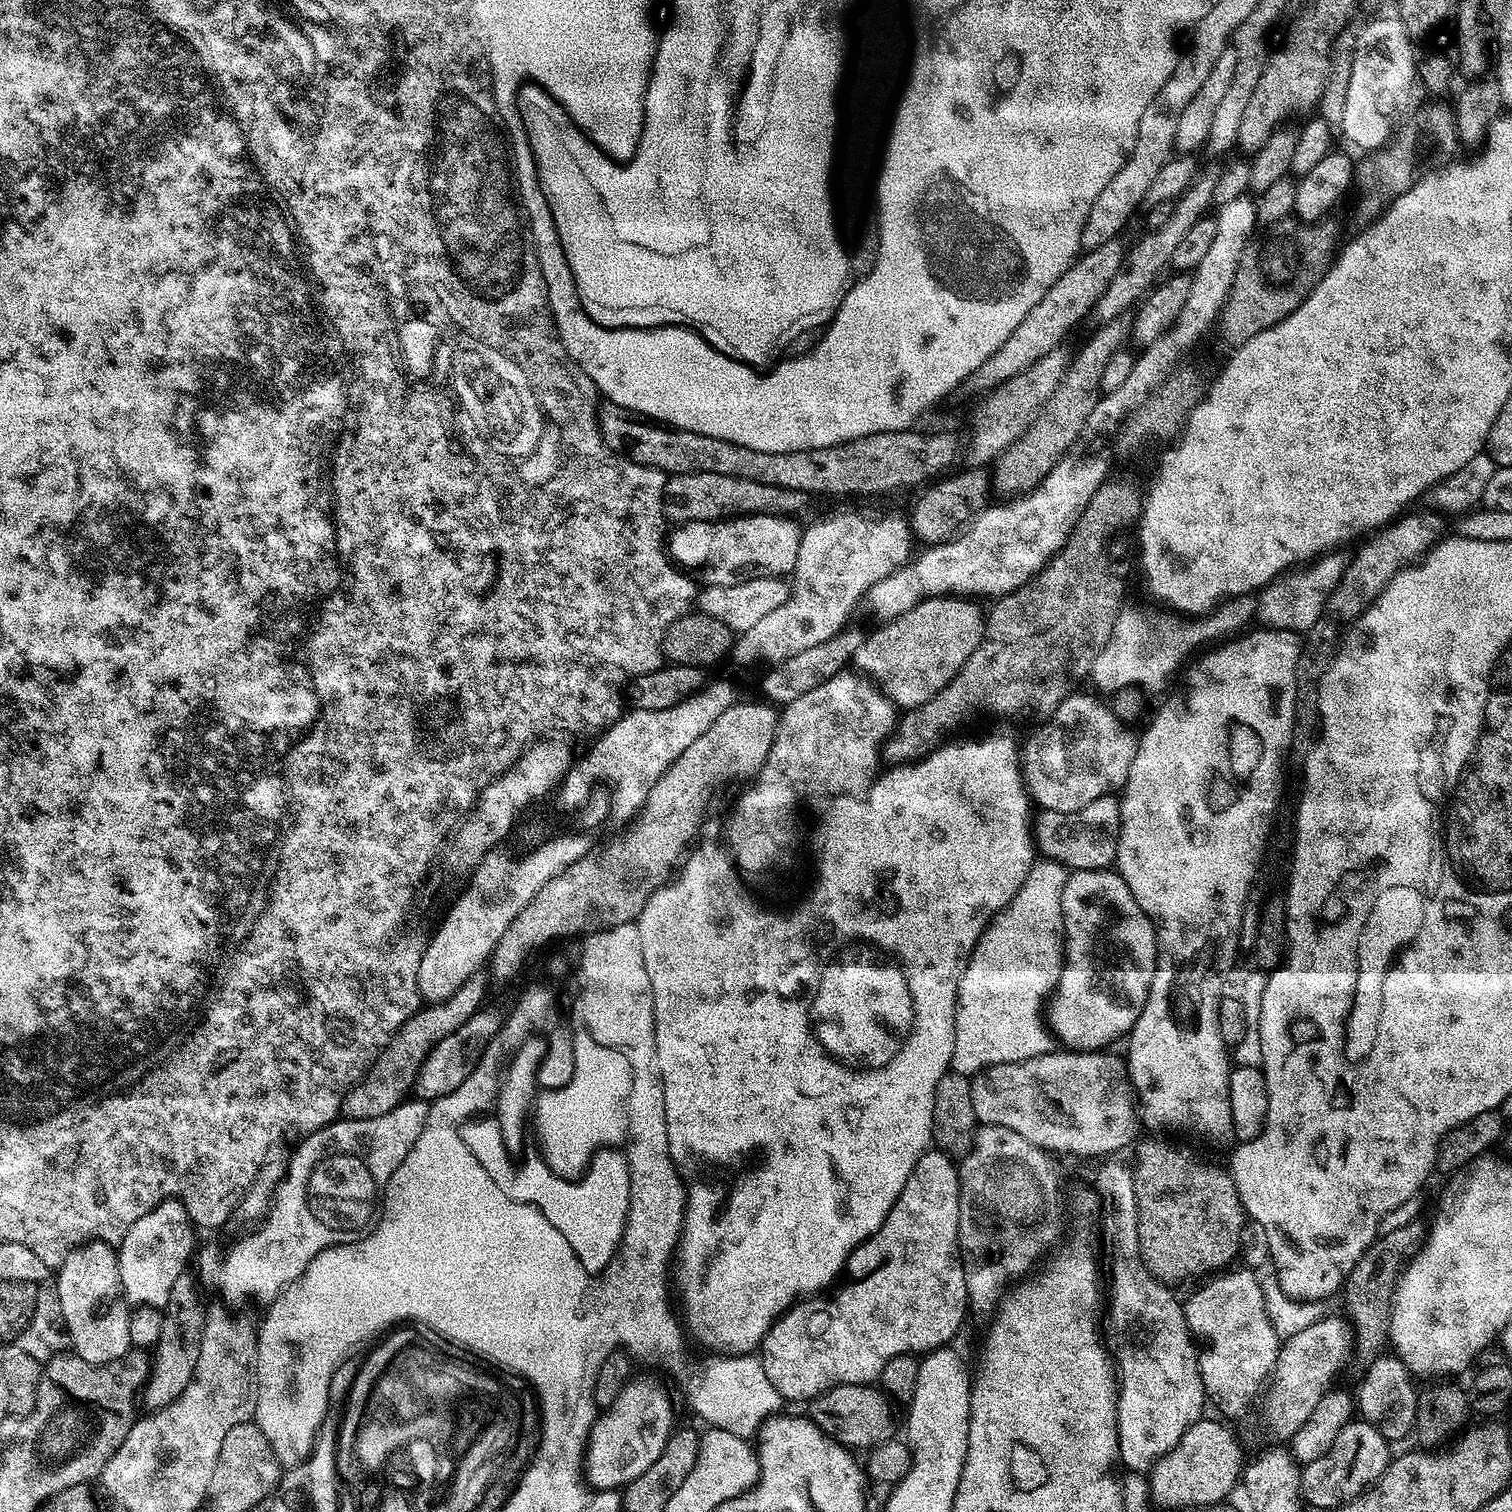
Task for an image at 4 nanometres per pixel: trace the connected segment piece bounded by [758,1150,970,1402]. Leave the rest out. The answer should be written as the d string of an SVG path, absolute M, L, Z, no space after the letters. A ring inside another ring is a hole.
M929 1150L914 1166L910 1178L906 1178L906 1186L902 1194L898 1194L898 1202L886 1214L882 1226L864 1243L859 1244L848 1259L846 1265L846 1277L848 1281L837 1290L833 1296L825 1295L823 1298L808 1298L788 1309L764 1336L764 1341L758 1349L758 1357L764 1364L765 1372L770 1378L771 1385L777 1390L784 1402L790 1400L805 1400L811 1402L822 1395L826 1395L834 1387L846 1386L848 1383L869 1384L879 1381L886 1362L895 1356L907 1356L909 1354L927 1354L935 1348L943 1348L953 1343L952 1339L960 1332L964 1324L964 1315L970 1312L968 1302L968 1287L966 1286L966 1274L964 1273L964 1256L960 1251L958 1242L958 1198L960 1197L960 1169L957 1161L939 1150Z

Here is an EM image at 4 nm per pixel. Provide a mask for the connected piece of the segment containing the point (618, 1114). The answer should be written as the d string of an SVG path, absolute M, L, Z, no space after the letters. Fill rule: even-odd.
M583 1030L575 1033L573 1046L574 1074L570 1082L562 1088L541 1091L534 1105L534 1135L546 1154L551 1175L568 1182L575 1181L587 1171L597 1152L609 1148L613 1141L619 1141L625 1131L626 1098L630 1087L630 1065L618 1050L610 1050L610 1046L594 1042L592 1035Z

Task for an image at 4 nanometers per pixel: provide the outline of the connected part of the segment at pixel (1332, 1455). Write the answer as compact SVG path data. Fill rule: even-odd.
M1361 1418L1353 1419L1338 1434L1338 1438L1334 1438L1334 1446L1330 1446L1318 1462L1303 1465L1300 1474L1303 1503L1334 1510L1340 1504L1361 1496L1380 1479L1382 1473L1387 1472L1390 1463L1388 1448L1389 1441L1384 1440L1374 1425Z

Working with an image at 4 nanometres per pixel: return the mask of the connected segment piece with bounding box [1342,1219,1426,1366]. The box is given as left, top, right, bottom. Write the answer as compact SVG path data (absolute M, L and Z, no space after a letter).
M1419 1219L1411 1220L1398 1230L1377 1235L1374 1243L1364 1251L1362 1258L1358 1258L1354 1270L1350 1270L1344 1280L1343 1311L1350 1321L1350 1332L1354 1337L1354 1356L1361 1360L1361 1365L1369 1365L1385 1351L1388 1340L1387 1321L1392 1313L1392 1295L1396 1289L1396 1279L1400 1277L1405 1263L1416 1255L1426 1235L1425 1225L1420 1223Z

